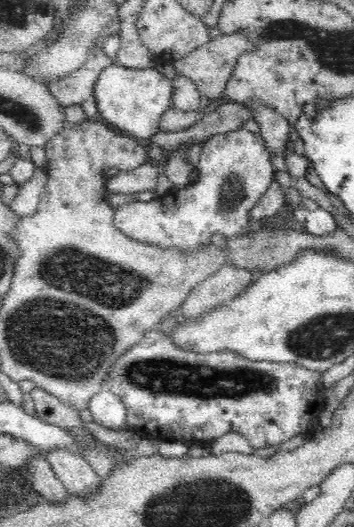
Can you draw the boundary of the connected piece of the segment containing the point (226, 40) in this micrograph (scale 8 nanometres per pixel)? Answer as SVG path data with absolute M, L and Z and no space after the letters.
M245 30L242 32L236 31L232 34L221 34L214 39L210 39L209 43L205 43L205 45L194 49L179 59L174 58L171 63L176 69L177 75L187 77L195 83L205 105L214 106L224 100L223 93L226 89L226 83L235 69L237 59L241 57L241 54L251 53L255 49L257 49L257 46L253 44L253 40L249 40Z

